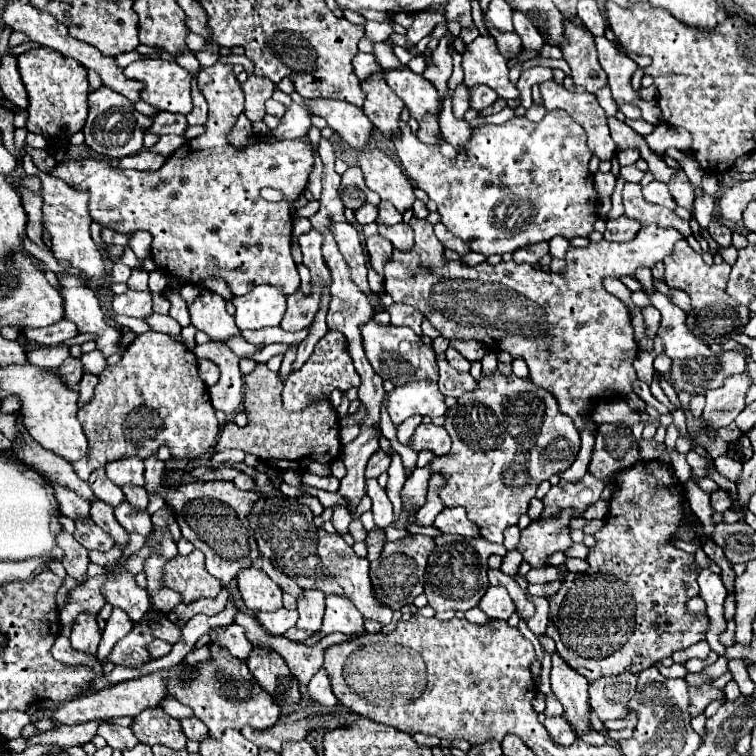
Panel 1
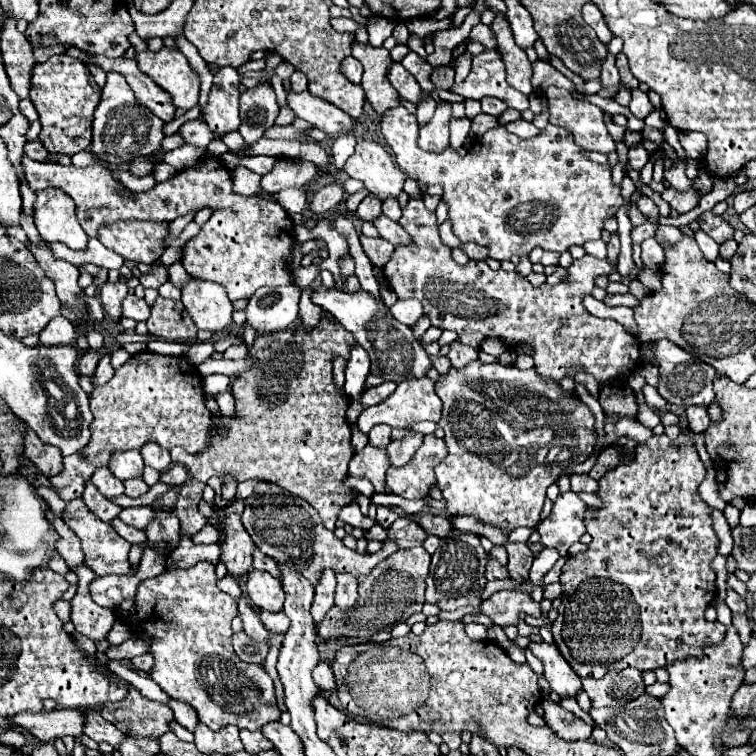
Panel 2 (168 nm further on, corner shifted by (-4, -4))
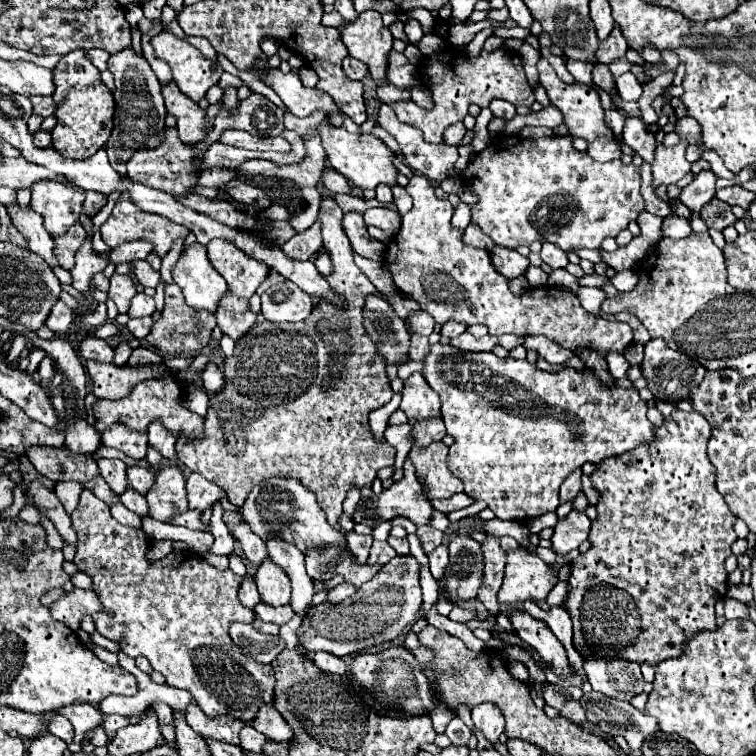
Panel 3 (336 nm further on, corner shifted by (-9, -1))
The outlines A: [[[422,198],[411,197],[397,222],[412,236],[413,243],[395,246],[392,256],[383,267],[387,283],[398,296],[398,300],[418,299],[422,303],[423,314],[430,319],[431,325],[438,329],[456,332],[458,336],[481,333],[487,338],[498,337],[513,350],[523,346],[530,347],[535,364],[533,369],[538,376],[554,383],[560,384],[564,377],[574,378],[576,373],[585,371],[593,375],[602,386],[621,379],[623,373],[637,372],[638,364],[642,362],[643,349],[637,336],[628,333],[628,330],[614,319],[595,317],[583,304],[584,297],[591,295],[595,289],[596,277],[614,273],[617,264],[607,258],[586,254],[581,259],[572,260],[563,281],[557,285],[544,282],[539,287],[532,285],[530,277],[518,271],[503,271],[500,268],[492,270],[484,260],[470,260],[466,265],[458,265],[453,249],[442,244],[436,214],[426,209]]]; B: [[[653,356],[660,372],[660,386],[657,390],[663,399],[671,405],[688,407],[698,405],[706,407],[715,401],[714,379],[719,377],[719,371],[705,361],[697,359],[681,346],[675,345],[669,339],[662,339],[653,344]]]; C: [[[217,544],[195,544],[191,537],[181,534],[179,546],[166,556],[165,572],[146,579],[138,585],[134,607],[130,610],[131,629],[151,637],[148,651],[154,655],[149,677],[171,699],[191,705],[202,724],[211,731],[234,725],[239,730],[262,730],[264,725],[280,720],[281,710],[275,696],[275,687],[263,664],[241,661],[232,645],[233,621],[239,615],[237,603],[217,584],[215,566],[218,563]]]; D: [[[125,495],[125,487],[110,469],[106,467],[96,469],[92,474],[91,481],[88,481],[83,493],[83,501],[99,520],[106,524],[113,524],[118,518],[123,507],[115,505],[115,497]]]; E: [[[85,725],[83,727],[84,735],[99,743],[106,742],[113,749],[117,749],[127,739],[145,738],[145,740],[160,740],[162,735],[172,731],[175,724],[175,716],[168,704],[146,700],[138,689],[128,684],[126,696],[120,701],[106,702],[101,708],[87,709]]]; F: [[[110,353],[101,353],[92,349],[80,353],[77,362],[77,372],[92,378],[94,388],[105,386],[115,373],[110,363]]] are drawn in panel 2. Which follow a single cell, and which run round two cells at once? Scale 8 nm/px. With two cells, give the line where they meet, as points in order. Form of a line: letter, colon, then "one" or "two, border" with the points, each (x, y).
A: one
B: one
C: two, border (214, 566), (208, 560), (199, 560), (187, 567), (175, 567), (165, 570)
D: two, border (91, 479), (94, 486), (104, 496), (112, 500)
E: two, border (98, 709), (107, 720), (127, 736)
F: two, border (103, 353), (95, 366), (92, 377)

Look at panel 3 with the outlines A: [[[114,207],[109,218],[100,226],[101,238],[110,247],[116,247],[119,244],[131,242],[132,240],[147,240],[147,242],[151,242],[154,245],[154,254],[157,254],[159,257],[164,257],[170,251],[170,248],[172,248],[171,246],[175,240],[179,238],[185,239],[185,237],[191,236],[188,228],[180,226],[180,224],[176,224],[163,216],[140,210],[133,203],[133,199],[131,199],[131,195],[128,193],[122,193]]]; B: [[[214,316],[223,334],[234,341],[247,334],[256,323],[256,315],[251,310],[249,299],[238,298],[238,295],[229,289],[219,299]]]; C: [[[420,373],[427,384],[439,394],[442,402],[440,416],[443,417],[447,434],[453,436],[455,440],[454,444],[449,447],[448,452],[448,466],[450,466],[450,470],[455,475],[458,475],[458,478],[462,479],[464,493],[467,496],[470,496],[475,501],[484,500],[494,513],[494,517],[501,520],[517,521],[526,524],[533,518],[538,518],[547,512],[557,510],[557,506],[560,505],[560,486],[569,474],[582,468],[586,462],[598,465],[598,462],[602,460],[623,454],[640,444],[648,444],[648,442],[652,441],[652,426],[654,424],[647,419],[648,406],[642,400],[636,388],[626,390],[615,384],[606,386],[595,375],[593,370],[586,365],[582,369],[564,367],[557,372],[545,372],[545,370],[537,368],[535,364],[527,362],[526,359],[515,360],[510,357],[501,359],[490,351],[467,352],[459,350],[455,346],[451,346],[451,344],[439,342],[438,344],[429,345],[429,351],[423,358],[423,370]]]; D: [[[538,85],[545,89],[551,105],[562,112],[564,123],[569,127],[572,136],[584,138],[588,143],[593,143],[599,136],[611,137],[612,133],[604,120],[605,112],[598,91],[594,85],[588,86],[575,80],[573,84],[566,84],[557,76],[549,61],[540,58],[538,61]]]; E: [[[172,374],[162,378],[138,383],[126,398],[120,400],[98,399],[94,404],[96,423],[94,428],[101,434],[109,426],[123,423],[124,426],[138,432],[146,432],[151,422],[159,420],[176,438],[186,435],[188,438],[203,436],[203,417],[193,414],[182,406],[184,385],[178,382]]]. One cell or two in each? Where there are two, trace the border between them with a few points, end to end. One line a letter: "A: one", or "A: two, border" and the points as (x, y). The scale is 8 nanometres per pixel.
A: one
B: one
C: one
D: one
E: one

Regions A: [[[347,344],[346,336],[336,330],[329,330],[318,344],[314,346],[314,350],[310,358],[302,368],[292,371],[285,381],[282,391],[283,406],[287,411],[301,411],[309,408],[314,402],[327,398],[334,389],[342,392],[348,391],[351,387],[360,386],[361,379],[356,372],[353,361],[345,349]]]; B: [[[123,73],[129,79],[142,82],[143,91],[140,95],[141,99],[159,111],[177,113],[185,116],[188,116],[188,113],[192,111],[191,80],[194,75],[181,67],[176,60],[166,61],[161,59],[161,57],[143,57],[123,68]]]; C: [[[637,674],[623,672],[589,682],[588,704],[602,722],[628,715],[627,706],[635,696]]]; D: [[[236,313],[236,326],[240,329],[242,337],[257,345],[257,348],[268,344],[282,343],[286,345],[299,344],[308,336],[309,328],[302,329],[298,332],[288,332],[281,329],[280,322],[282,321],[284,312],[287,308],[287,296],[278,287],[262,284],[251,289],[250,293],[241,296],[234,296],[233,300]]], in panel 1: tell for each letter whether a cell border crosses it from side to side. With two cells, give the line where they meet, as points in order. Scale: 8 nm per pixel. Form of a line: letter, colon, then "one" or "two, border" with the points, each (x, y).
A: one
B: one
C: one
D: two, border (278, 326), (245, 329), (241, 332)

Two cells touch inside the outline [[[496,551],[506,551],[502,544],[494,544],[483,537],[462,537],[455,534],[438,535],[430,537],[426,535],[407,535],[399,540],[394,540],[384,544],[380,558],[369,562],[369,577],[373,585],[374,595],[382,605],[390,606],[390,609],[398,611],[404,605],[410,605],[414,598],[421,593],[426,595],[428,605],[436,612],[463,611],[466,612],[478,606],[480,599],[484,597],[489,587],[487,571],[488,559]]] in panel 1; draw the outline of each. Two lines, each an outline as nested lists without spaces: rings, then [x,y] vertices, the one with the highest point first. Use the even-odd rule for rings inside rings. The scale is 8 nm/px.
[[[455,534],[438,535],[433,538],[435,543],[433,552],[430,552],[429,561],[427,561],[426,570],[422,580],[423,593],[426,595],[428,605],[435,609],[436,612],[448,611],[463,611],[466,612],[478,606],[480,599],[484,597],[489,587],[487,571],[488,559],[492,553],[496,551],[506,551],[502,544],[494,544],[491,541],[483,539],[483,537],[462,537]]]
[[[409,534],[407,537],[384,544],[380,558],[369,562],[370,582],[378,602],[390,606],[393,612],[413,603],[414,598],[423,593],[422,580],[434,546],[433,537],[422,534]]]

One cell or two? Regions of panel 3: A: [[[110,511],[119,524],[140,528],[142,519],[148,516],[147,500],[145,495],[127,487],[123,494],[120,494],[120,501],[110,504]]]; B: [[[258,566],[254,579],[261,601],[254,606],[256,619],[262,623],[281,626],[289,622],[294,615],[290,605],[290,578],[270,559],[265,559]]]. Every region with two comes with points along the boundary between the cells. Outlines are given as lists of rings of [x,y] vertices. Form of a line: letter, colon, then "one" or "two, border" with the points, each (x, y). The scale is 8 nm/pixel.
A: two, border (119, 501), (131, 511), (141, 519)
B: two, border (261, 601), (274, 606), (289, 604)

